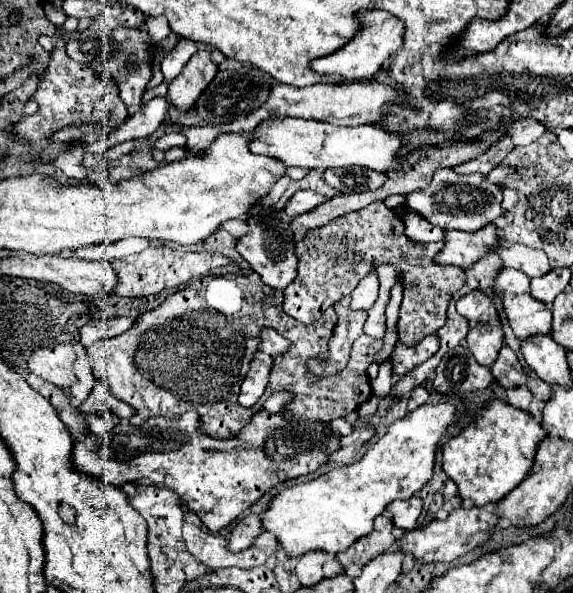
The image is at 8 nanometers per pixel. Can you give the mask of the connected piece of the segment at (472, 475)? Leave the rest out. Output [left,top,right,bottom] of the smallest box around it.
[444,401,546,507]

